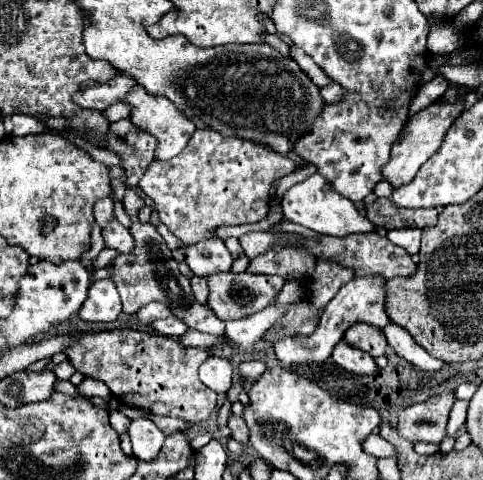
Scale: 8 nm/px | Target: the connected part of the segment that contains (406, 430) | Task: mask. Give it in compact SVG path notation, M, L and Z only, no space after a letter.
M442 393L402 409L396 427L398 433L412 443L416 441L440 443L446 437L446 423L452 403L454 403L452 393Z

